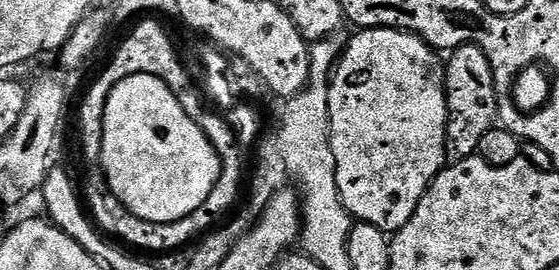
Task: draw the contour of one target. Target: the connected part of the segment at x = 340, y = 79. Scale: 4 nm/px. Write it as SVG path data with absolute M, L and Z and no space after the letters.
M362 30L355 38L351 37L342 51L330 79L328 92L328 112L330 113L330 147L332 156L336 160L336 184L338 194L342 197L342 205L349 212L351 219L367 222L376 228L387 232L397 232L412 220L412 212L416 212L416 204L424 196L430 186L430 181L447 165L446 156L446 71L439 51L429 46L423 38L414 34L407 34L404 30Z

